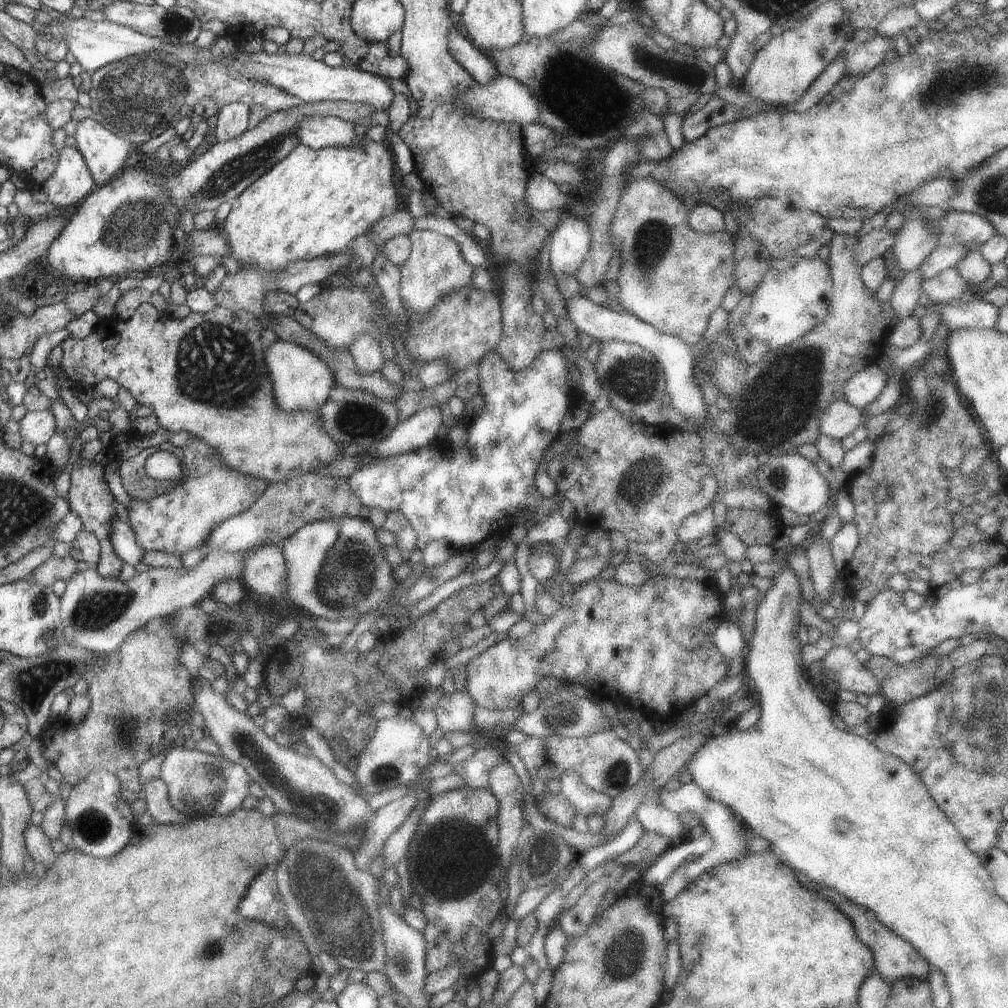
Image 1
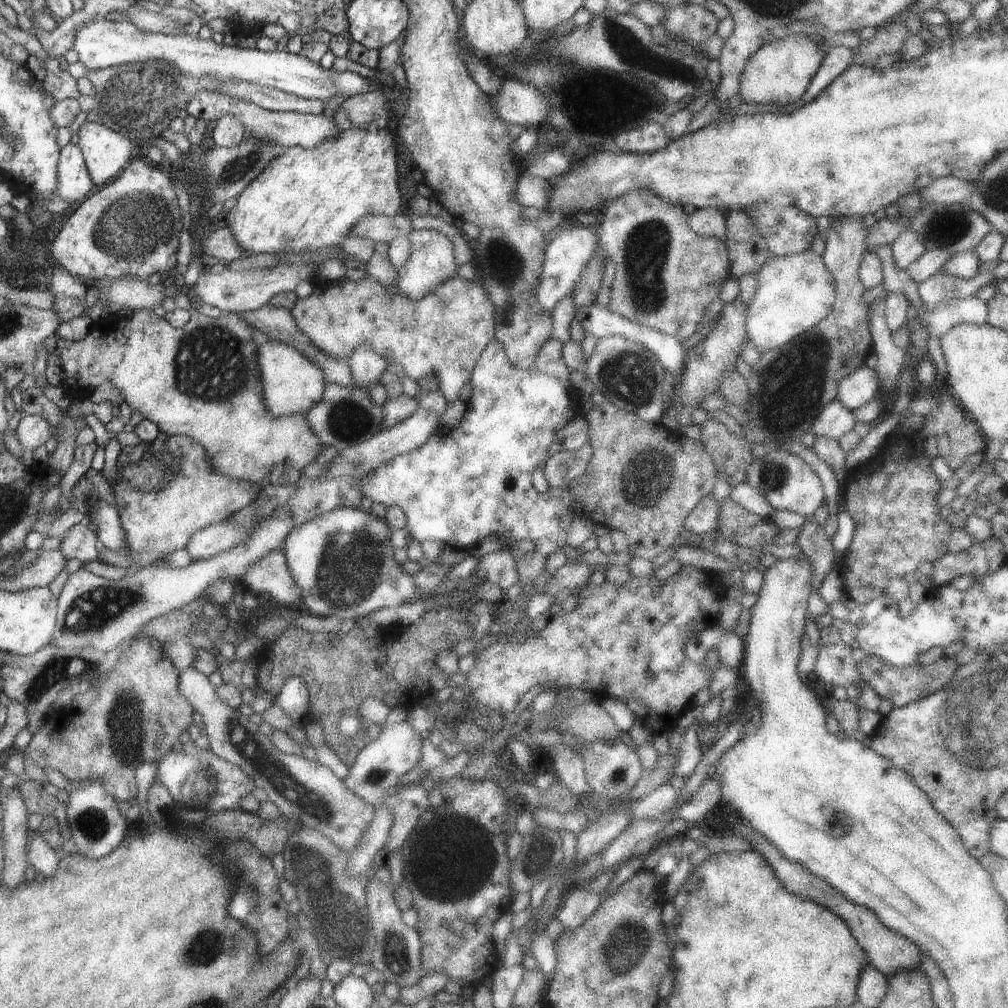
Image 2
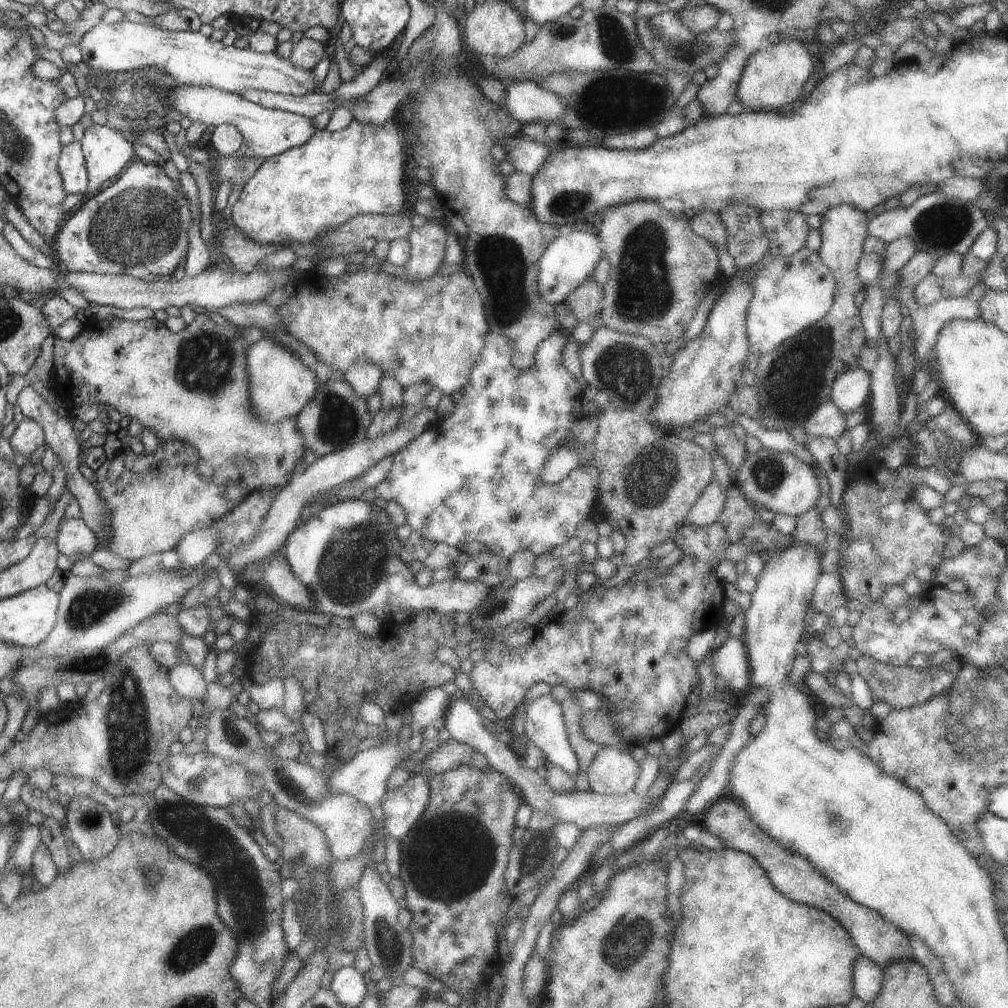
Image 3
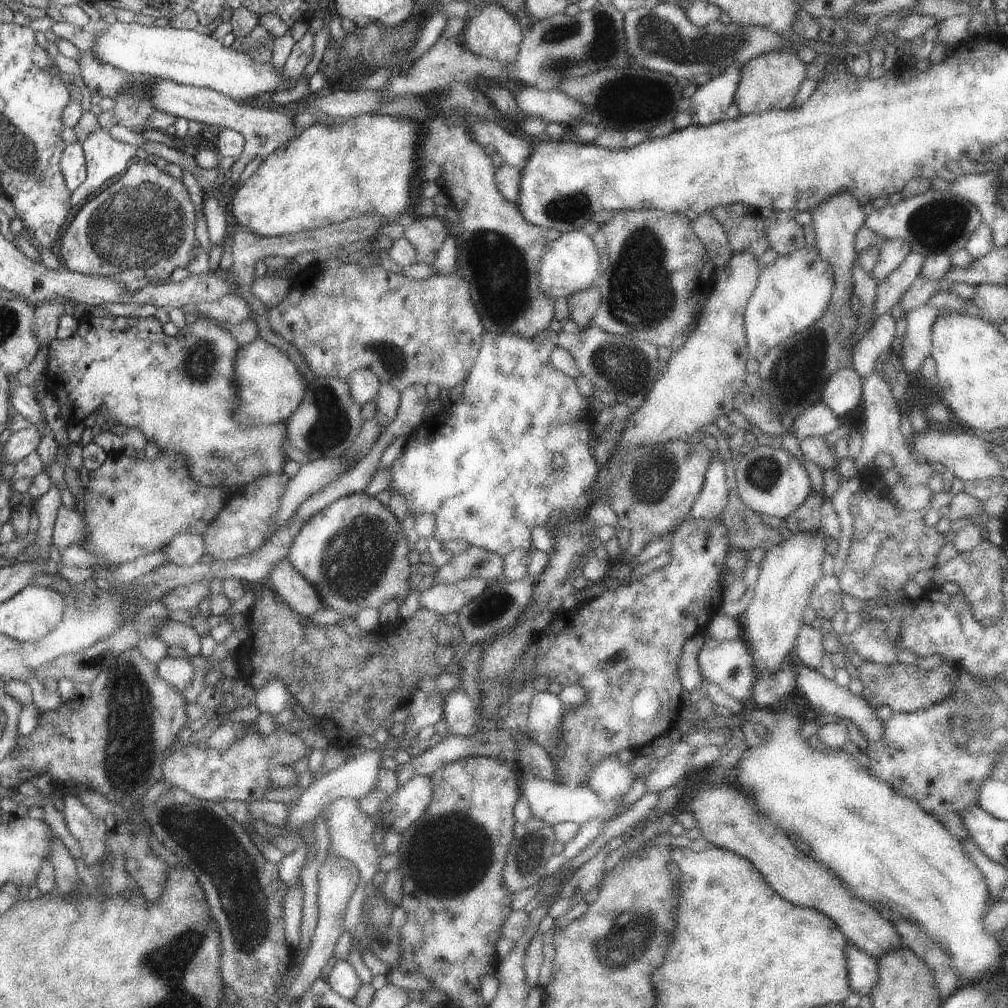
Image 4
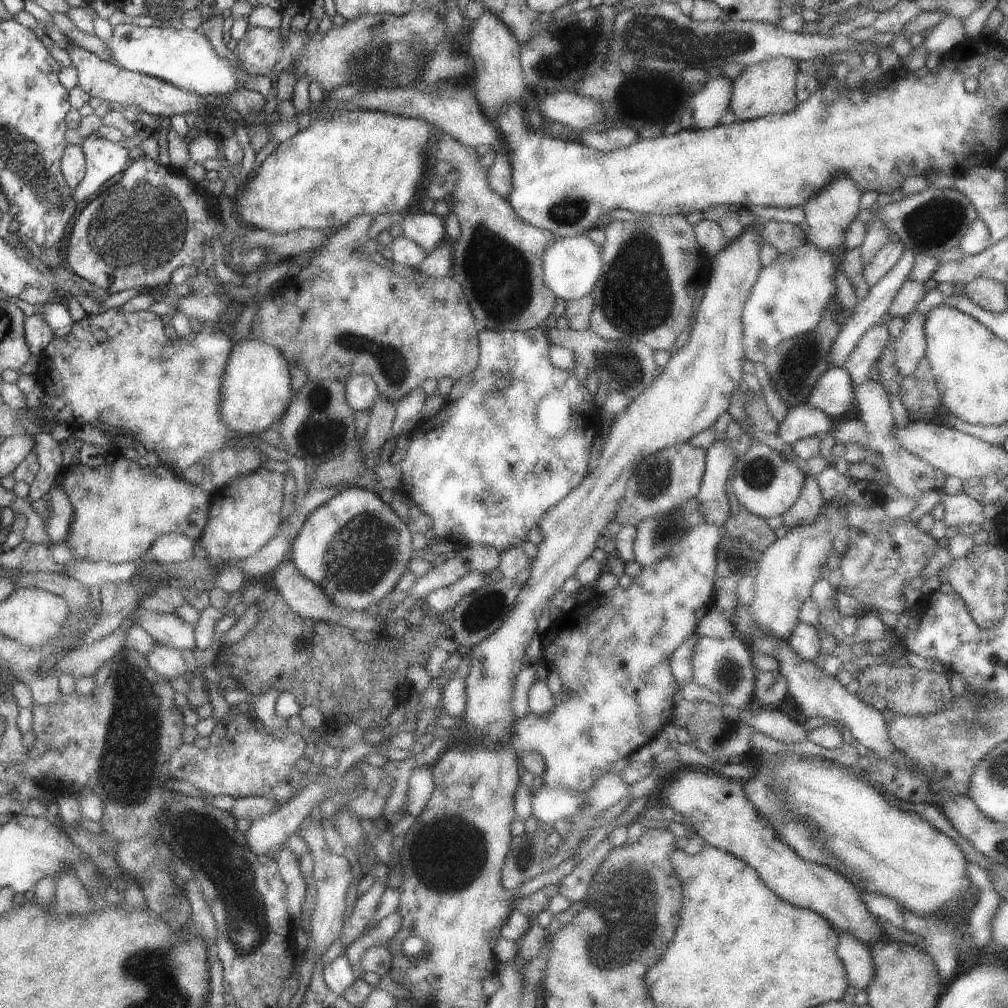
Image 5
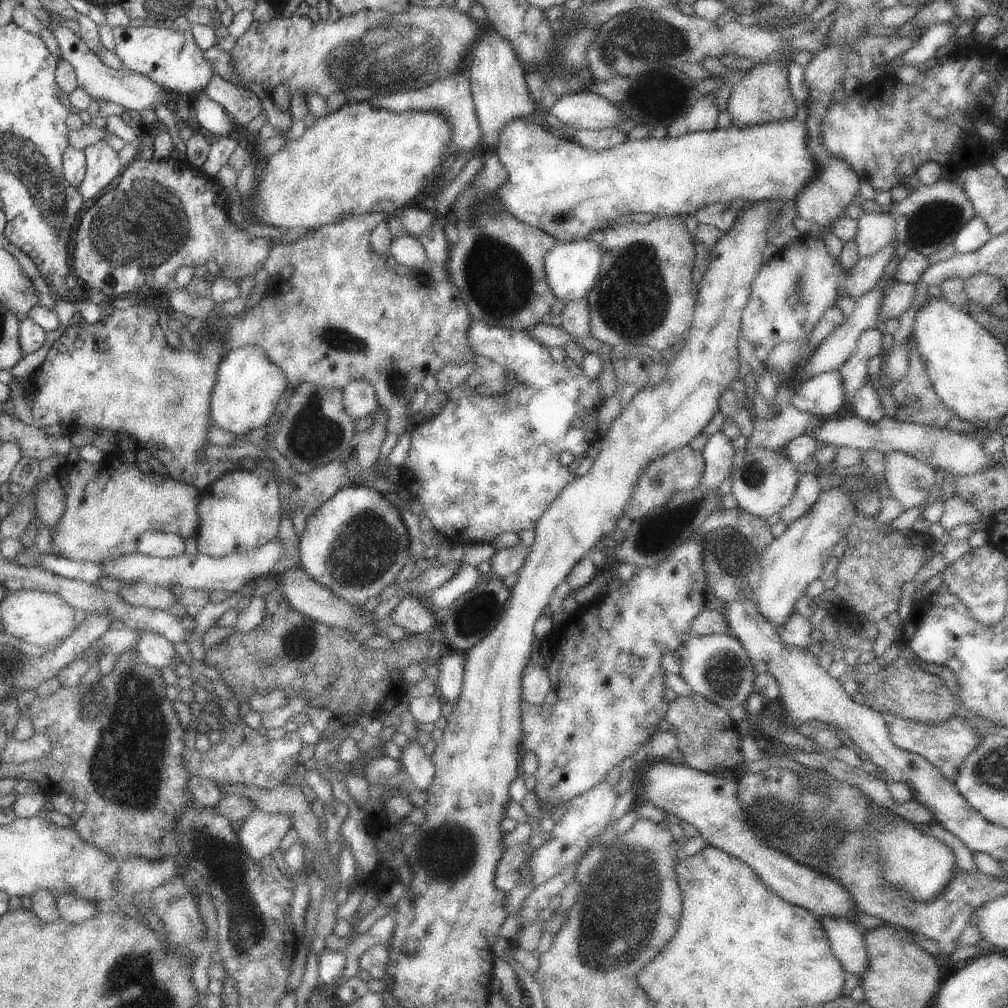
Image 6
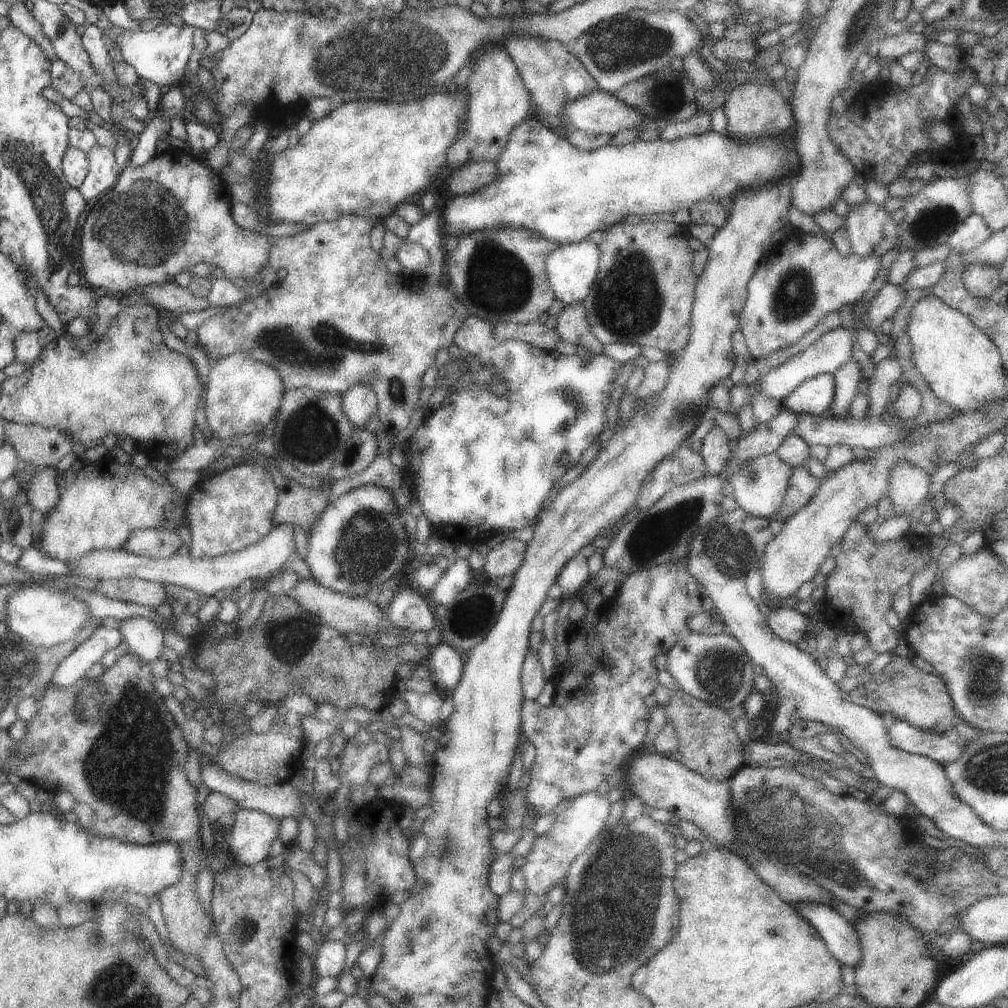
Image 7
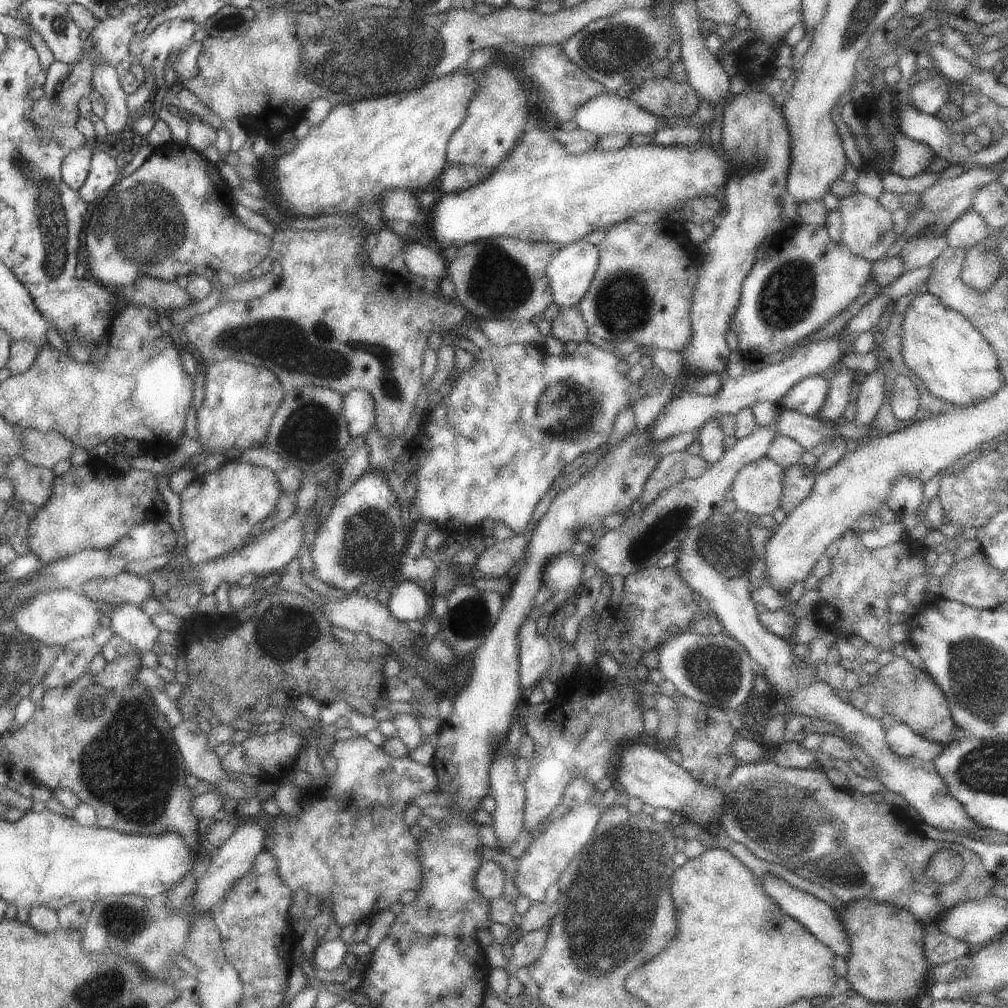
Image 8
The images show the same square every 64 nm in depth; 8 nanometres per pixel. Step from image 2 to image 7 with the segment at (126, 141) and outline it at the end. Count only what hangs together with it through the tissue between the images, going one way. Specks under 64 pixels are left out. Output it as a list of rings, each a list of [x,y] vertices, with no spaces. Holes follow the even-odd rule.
[[[95,144],[85,152],[88,157],[88,172],[79,186],[86,199],[95,202],[101,195],[117,184],[122,168],[114,159],[114,150]]]

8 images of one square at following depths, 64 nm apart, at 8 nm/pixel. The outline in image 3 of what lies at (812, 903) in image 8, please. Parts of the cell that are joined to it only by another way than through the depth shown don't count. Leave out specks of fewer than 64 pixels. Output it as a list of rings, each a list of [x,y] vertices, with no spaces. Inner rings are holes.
[[[860,955],[853,964],[853,978],[856,996],[865,1002],[873,1002],[883,983],[883,968]]]

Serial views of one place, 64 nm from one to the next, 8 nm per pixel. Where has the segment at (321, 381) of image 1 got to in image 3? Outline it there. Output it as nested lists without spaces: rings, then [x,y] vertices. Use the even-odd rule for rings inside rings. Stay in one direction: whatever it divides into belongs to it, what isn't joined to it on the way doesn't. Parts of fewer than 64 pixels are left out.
[[[265,337],[245,350],[246,372],[249,375],[250,402],[253,414],[266,423],[277,423],[283,418],[295,418],[318,390],[317,376],[301,361],[296,352]]]

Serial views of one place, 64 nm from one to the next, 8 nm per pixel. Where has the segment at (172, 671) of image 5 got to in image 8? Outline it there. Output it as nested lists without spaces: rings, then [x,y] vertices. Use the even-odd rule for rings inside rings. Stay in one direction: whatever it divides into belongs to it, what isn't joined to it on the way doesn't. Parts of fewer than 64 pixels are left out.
[[[127,602],[118,603],[108,613],[108,618],[108,627],[126,640],[134,650],[140,654],[152,651],[160,630],[140,606]]]

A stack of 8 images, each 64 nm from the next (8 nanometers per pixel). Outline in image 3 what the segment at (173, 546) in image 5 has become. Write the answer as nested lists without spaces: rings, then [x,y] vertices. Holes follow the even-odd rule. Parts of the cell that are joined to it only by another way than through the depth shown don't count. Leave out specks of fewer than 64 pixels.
[[[214,528],[200,529],[189,532],[173,548],[184,568],[197,567],[204,564],[204,560],[215,552],[219,535]]]

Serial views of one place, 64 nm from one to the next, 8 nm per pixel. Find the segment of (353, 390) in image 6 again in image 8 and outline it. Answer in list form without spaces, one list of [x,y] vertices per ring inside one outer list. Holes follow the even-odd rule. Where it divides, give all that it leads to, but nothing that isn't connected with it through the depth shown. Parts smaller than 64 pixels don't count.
[[[364,389],[344,395],[344,417],[350,436],[363,436],[376,424],[376,406],[372,395]]]

